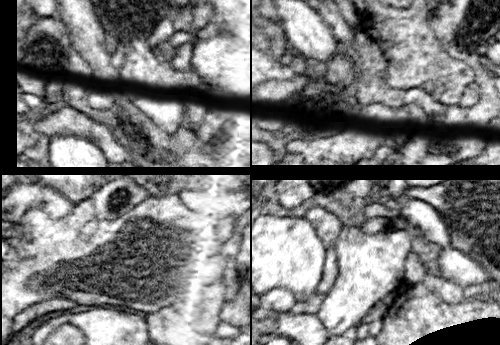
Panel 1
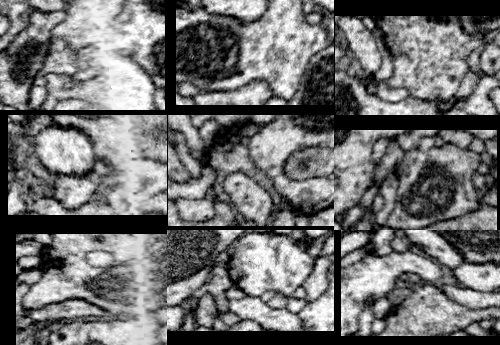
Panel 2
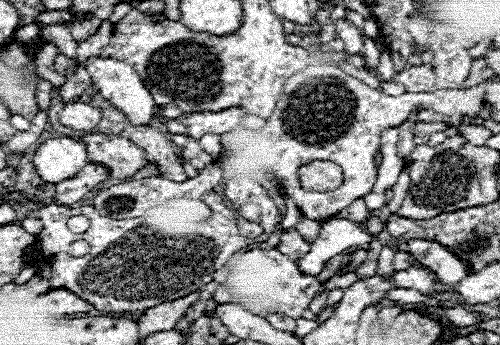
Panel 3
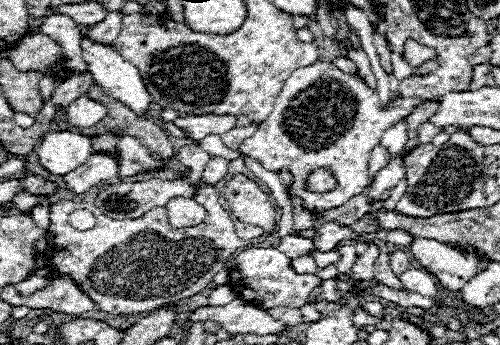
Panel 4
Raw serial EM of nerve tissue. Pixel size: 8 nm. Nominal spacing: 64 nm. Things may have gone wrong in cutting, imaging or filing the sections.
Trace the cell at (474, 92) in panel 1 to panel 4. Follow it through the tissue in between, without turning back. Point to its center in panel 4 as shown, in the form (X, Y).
(483, 77)

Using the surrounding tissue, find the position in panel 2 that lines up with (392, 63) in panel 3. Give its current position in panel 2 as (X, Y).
(395, 68)

